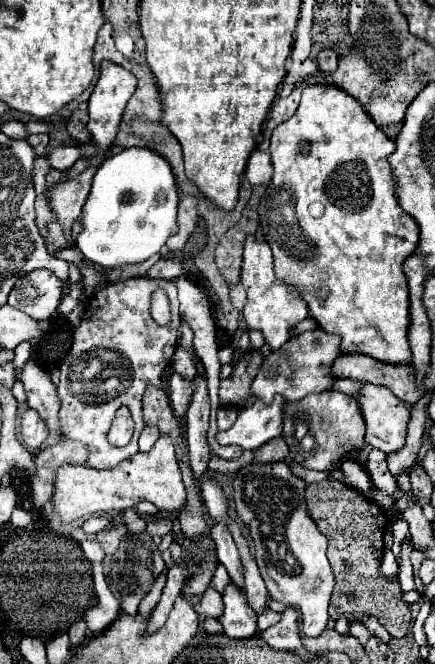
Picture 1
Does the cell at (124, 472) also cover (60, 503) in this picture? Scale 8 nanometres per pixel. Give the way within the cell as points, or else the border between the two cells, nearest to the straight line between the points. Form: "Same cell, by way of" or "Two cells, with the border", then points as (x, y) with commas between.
Same cell, by way of (93, 497)

